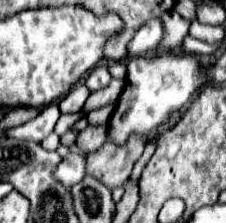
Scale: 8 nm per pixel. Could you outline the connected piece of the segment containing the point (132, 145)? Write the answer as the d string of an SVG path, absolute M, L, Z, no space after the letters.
M132 137L124 147L116 147L106 141L106 145L102 145L96 153L86 155L88 175L104 183L108 189L122 187L124 181L128 181L134 163L140 159L144 145L144 137Z

